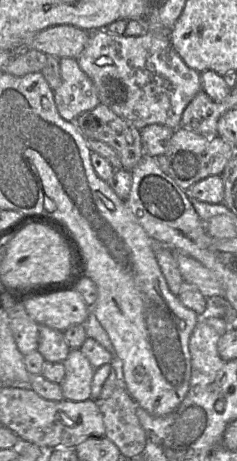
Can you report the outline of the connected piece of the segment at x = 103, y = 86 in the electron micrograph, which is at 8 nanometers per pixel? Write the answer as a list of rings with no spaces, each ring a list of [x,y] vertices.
[[[104,29],[93,31],[90,32],[89,41],[85,49],[76,60],[81,70],[90,78],[90,80],[94,84],[100,103],[106,105],[116,115],[133,125],[138,130],[142,130],[144,127],[151,124],[164,125],[173,130],[176,130],[178,127],[181,126],[181,117],[185,108],[190,103],[190,101],[196,96],[196,94],[202,90],[200,73],[189,68],[185,64],[185,62],[173,48],[170,36],[164,36],[163,34],[156,34],[153,32],[146,31],[141,36],[125,36],[124,34],[111,34]]]

